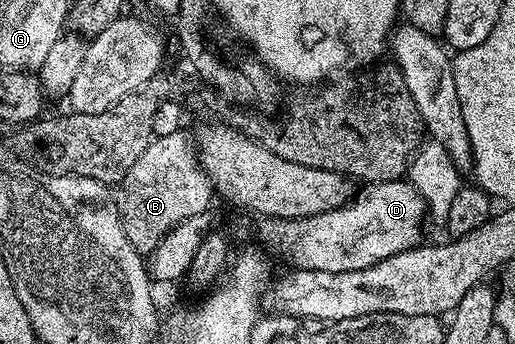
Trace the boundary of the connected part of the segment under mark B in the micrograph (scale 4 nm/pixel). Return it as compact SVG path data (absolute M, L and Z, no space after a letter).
M179 130L167 133L167 137L153 138L119 185L121 199L119 195L116 205L123 233L127 233L127 241L142 253L152 253L171 228L191 217L206 214L210 210L209 202L215 199L211 181L197 159L194 140L185 134Z

